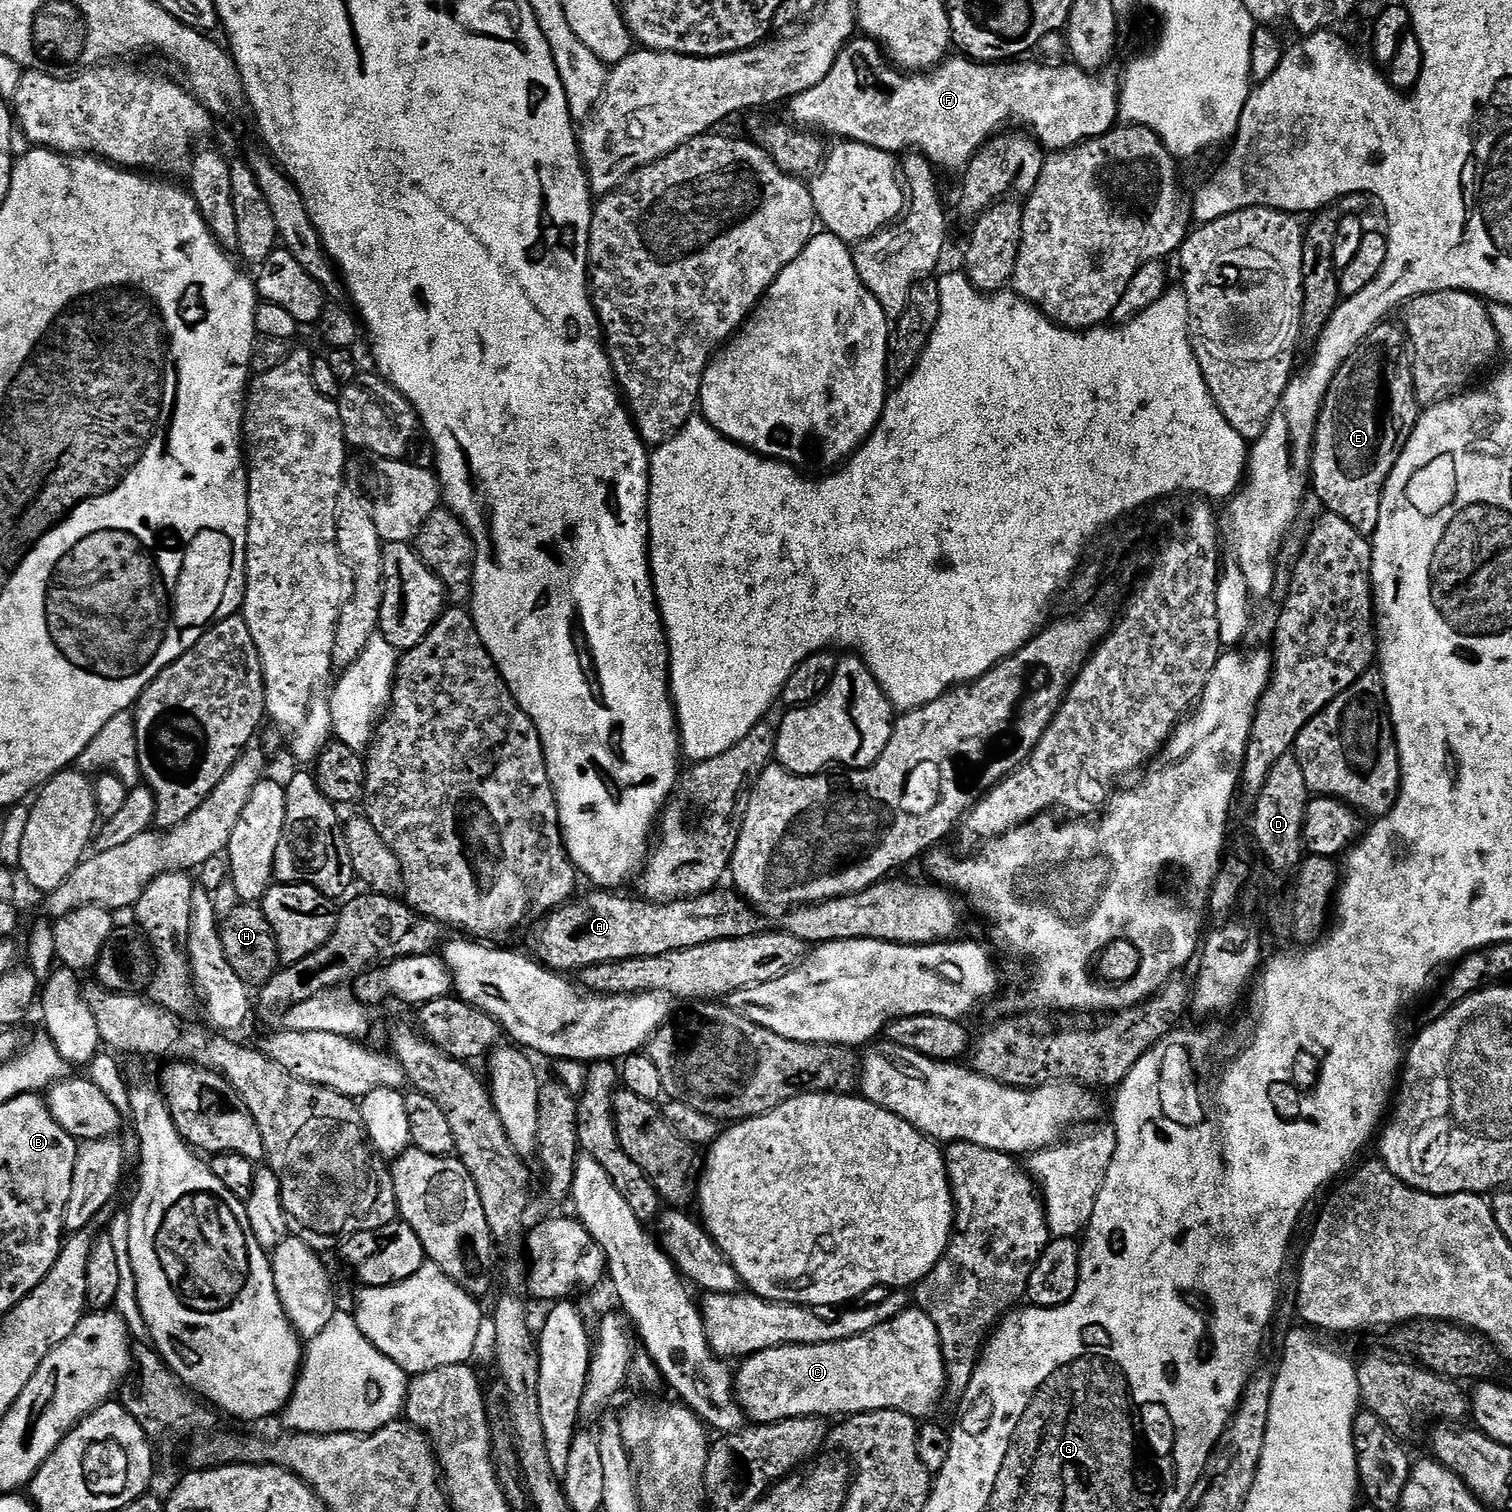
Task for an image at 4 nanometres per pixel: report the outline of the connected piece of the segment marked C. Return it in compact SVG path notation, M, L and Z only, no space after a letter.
M915 1306L909 1307L908 1311L902 1314L898 1314L893 1320L889 1320L887 1324L879 1324L874 1326L874 1330L866 1330L866 1334L861 1336L846 1338L829 1344L784 1344L781 1348L771 1348L770 1350L756 1352L747 1357L741 1364L744 1365L741 1366L740 1373L737 1371L734 1376L734 1392L738 1397L739 1407L741 1404L748 1411L749 1417L747 1419L758 1424L774 1424L778 1420L793 1420L799 1416L822 1416L825 1418L840 1416L839 1418L847 1418L858 1412L877 1412L878 1410L898 1410L902 1414L913 1418L921 1418L920 1416L928 1418L931 1417L928 1415L939 1406L940 1399L946 1396L948 1386L938 1330L934 1330L934 1322L930 1322L930 1318L926 1313Z

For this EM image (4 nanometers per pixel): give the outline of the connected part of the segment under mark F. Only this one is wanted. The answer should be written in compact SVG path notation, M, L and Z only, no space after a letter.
M853 39L844 45L830 74L826 74L818 86L792 97L791 123L804 130L829 132L832 136L840 136L836 138L891 154L904 154L912 149L937 169L949 168L957 173L972 163L982 141L997 131L996 123L999 120L1015 112L1024 112L1027 108L1036 108L1040 115L1038 140L1048 150L1072 148L1075 144L1105 136L1117 127L1120 114L1118 84L1105 74L1093 74L1077 66L1043 68L1040 64L1024 64L1028 62L977 62L960 54L952 58L943 59L935 68L923 74L905 74L889 63L884 49L876 41Z

